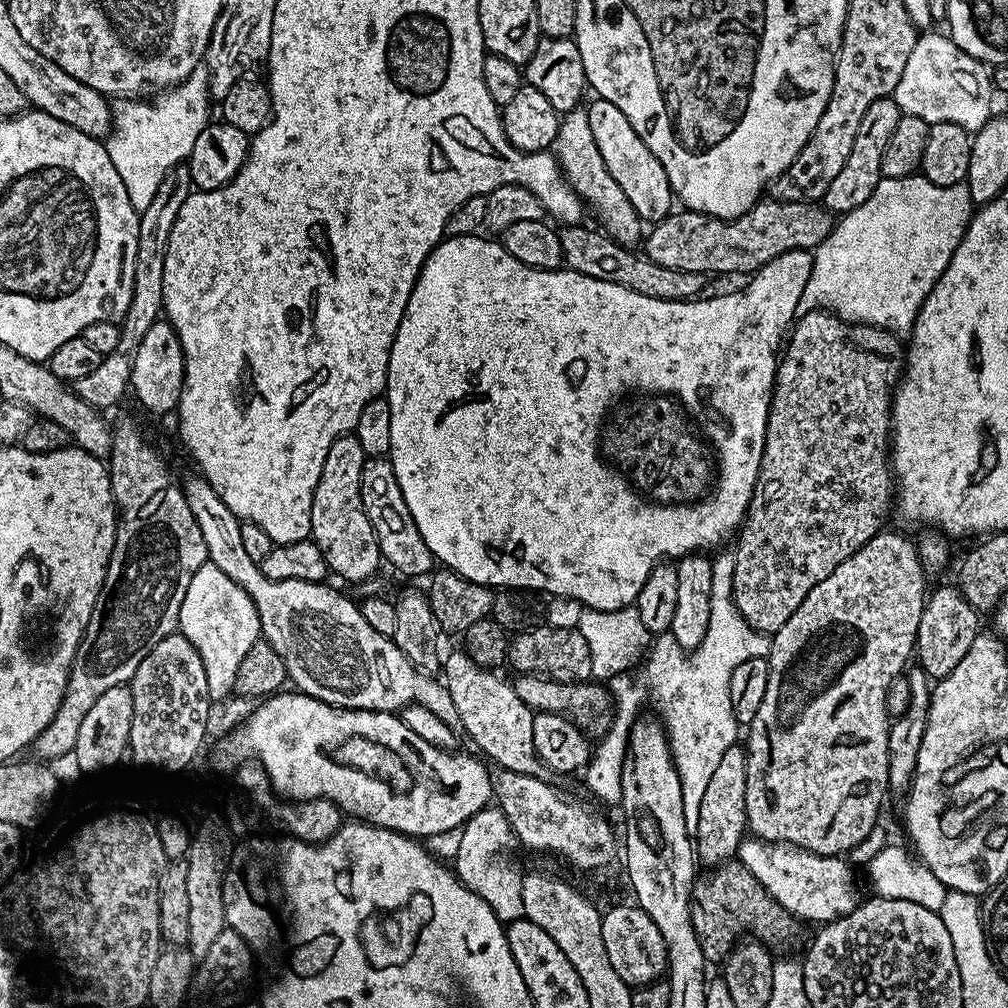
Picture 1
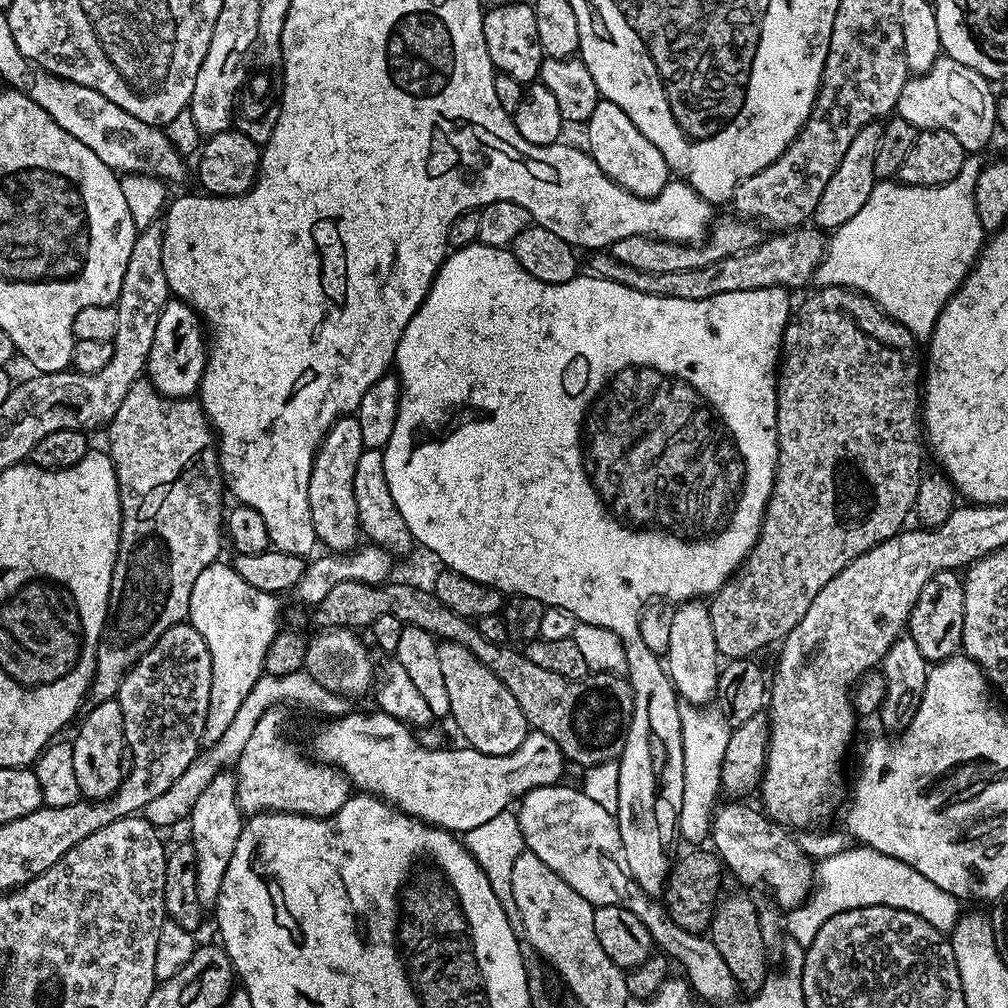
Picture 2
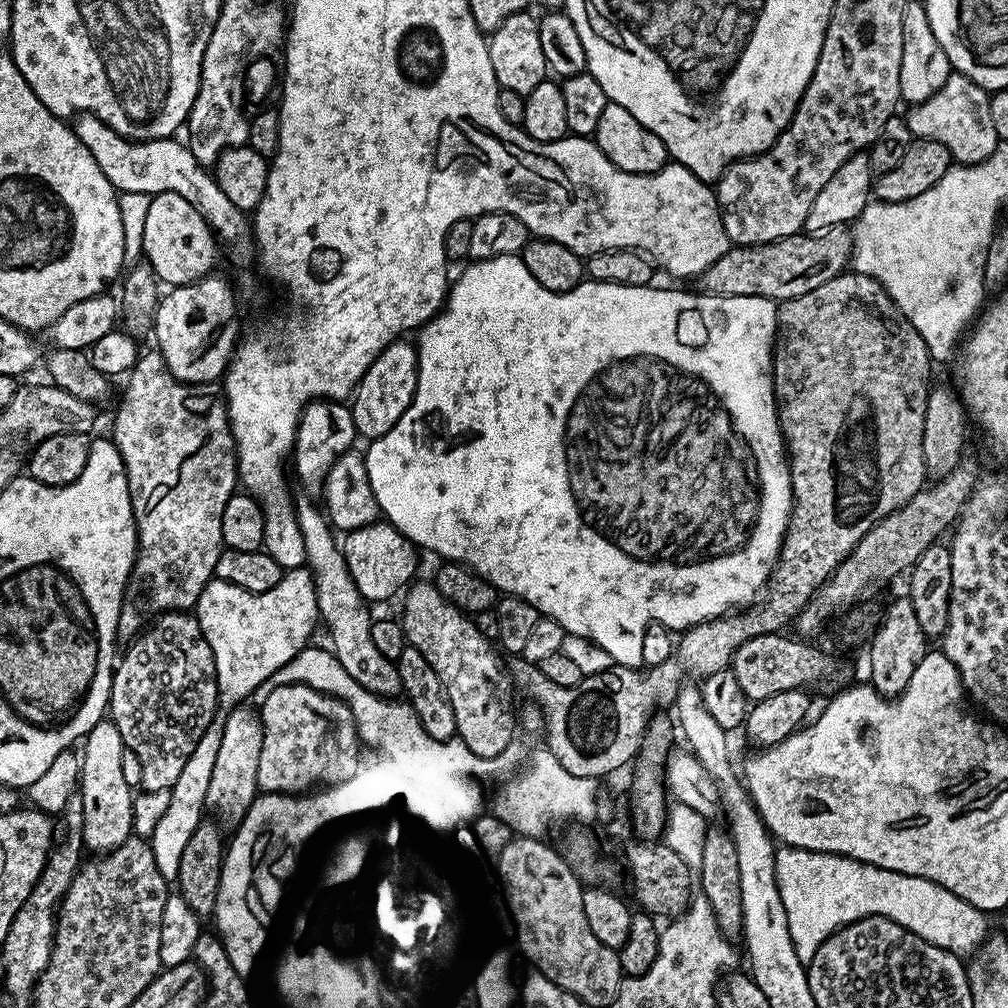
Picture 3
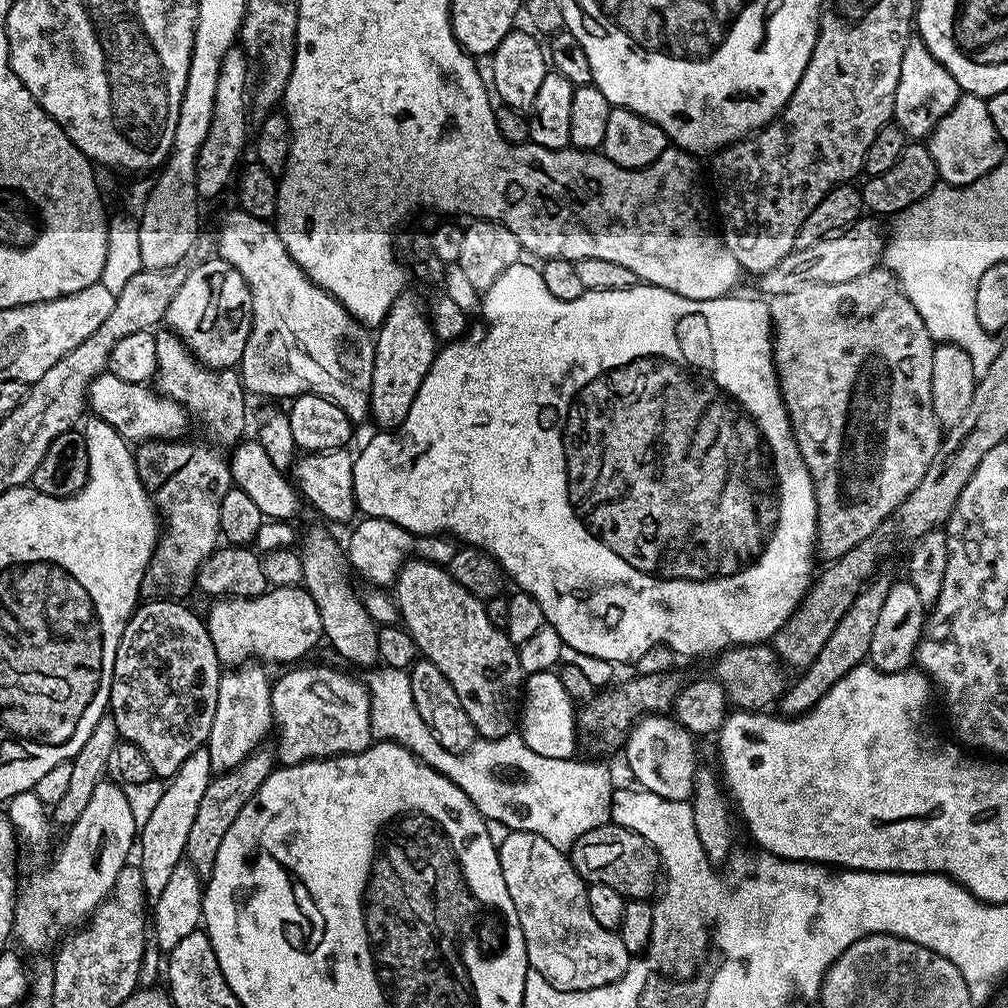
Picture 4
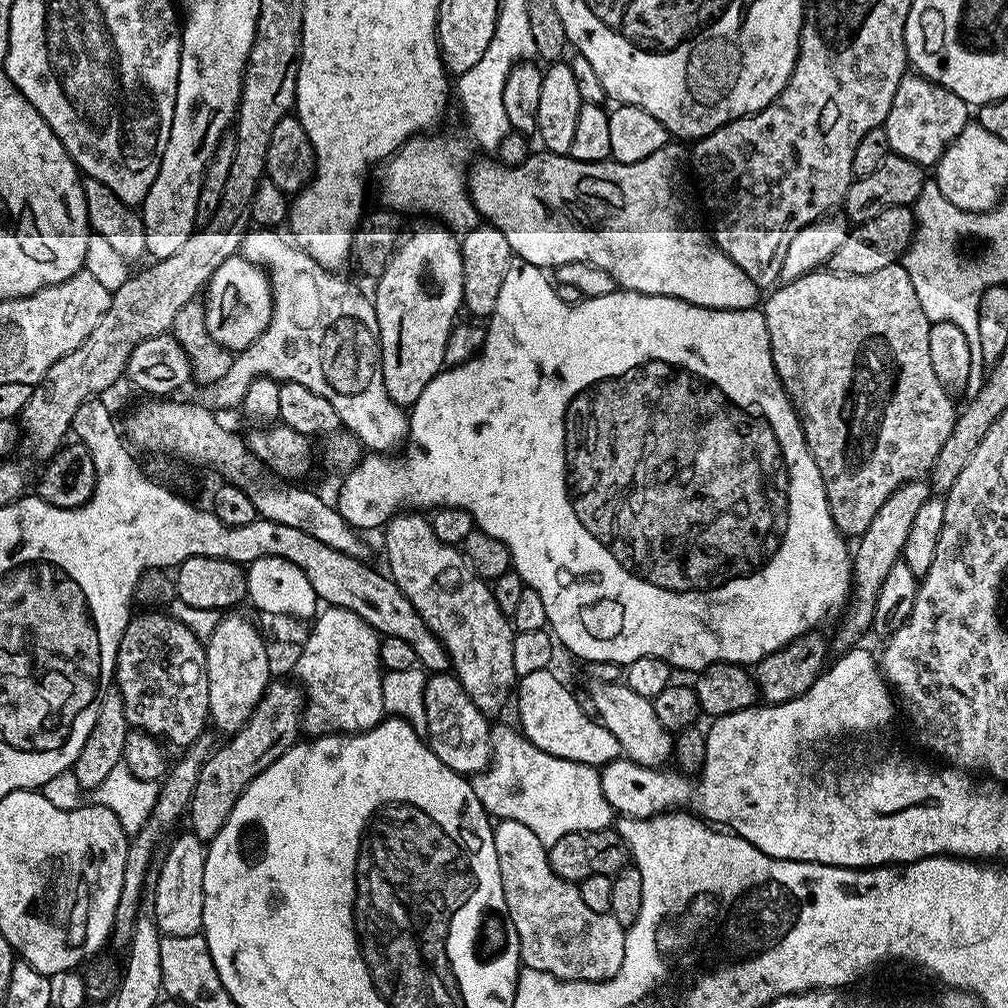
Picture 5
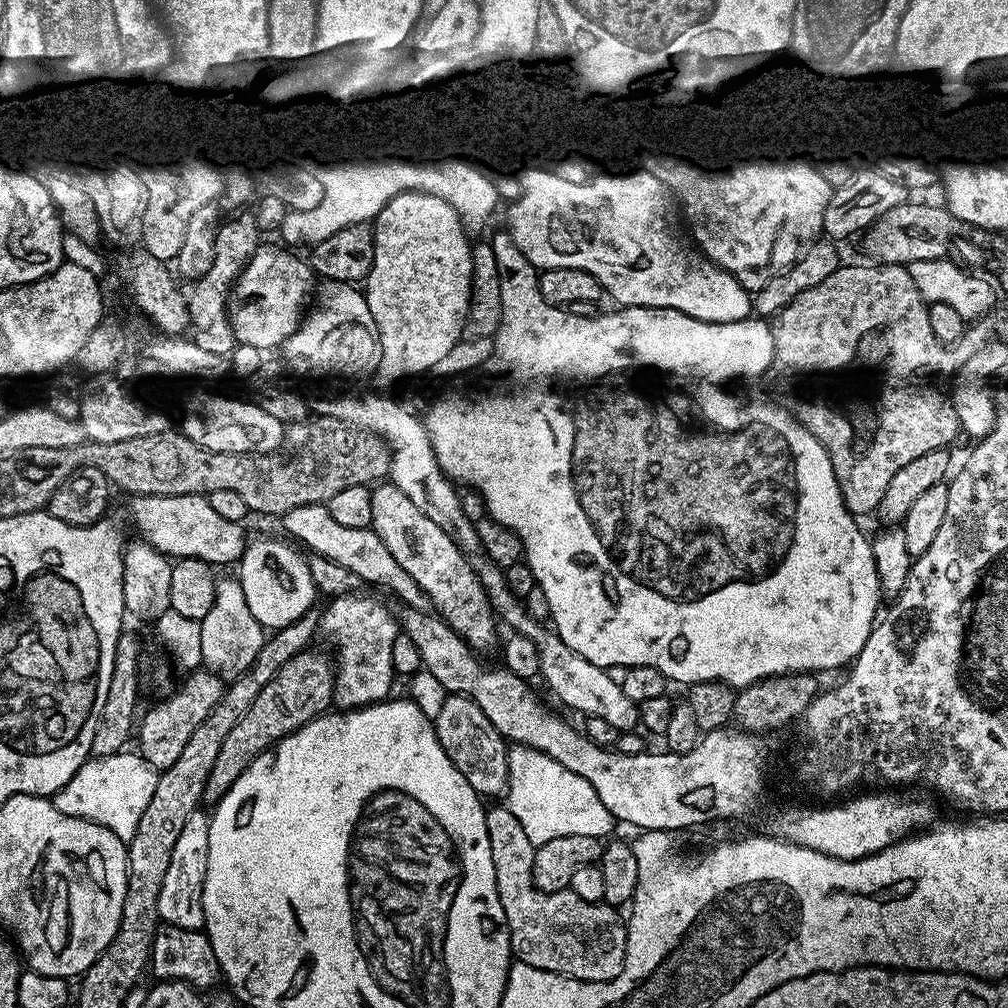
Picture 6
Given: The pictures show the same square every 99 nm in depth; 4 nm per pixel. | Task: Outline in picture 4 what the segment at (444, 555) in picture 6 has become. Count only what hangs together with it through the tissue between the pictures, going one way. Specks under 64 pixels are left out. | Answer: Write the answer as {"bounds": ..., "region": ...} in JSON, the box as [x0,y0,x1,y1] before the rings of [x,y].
{"bounds":[394,558,526,740],"region":[[[419,558],[405,562],[401,566],[396,576],[394,590],[399,619],[403,628],[410,634],[410,638],[414,638],[417,653],[423,659],[434,662],[434,666],[438,666],[438,670],[446,674],[446,682],[454,686],[454,694],[458,694],[462,710],[470,714],[470,722],[476,727],[477,737],[497,740],[503,736],[513,735],[521,710],[522,685],[525,683],[526,674],[520,665],[517,645],[510,642],[502,628],[490,622],[484,609],[485,601],[470,594],[470,590],[465,590],[463,586],[458,586],[458,582],[454,582],[447,567]]]}

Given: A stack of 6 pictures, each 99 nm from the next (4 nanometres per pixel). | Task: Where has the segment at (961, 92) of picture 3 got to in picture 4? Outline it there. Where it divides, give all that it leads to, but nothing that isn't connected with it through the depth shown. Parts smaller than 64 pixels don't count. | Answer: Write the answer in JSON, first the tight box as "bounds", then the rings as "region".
{"bounds":[926,95,1006,184],"region":[[[961,95],[960,101],[934,126],[932,135],[927,137],[926,147],[936,163],[936,175],[945,184],[973,184],[982,178],[1000,159],[1006,155],[1006,146],[994,130],[994,121],[990,118],[988,102],[982,96]]]}

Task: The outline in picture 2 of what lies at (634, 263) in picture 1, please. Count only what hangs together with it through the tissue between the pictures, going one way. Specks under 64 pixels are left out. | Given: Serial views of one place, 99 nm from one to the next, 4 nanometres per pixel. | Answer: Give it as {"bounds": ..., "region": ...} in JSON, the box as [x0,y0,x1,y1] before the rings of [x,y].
{"bounds":[588,226,826,300],"region":[[[801,226],[777,231],[776,236],[763,239],[757,248],[746,250],[737,256],[722,258],[694,270],[669,270],[666,274],[646,274],[634,270],[634,266],[622,266],[607,251],[600,250],[588,260],[591,275],[601,276],[604,280],[613,280],[627,288],[633,288],[646,294],[665,296],[666,298],[686,298],[701,300],[714,298],[714,294],[734,294],[734,290],[758,290],[759,288],[786,288],[795,290],[803,284],[812,284],[818,266],[824,261],[826,236],[815,226]]]}

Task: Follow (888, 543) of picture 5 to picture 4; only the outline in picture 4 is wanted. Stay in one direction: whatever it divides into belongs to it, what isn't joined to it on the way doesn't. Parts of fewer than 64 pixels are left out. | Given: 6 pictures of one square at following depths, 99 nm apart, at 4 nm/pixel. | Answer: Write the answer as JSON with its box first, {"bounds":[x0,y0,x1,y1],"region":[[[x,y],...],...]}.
{"bounds":[778,574,894,717],"region":[[[877,574],[864,585],[863,590],[854,598],[850,610],[842,614],[842,622],[834,626],[834,634],[830,634],[830,639],[826,641],[826,646],[818,654],[818,658],[809,668],[803,669],[796,681],[791,681],[790,687],[778,701],[778,708],[785,717],[801,716],[809,708],[813,708],[824,695],[854,666],[865,663],[868,660],[870,650],[870,638],[874,634],[874,625],[878,623],[878,613],[882,611],[882,602],[886,602],[886,594],[890,586],[894,583],[893,577]]]}

